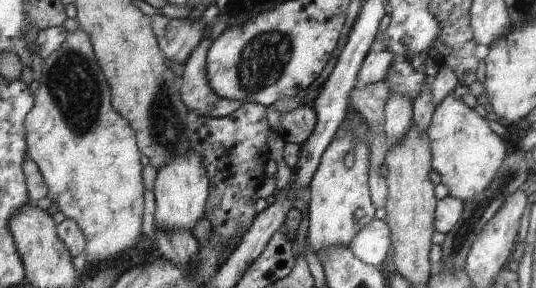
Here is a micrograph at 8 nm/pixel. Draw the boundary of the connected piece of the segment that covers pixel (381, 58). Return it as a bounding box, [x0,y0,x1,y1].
[356,34,393,88]

